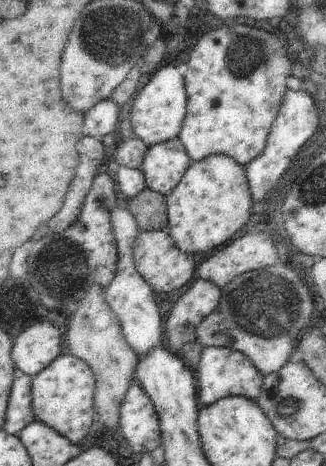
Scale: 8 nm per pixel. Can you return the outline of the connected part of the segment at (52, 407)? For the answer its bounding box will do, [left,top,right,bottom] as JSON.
[31,353,95,445]

